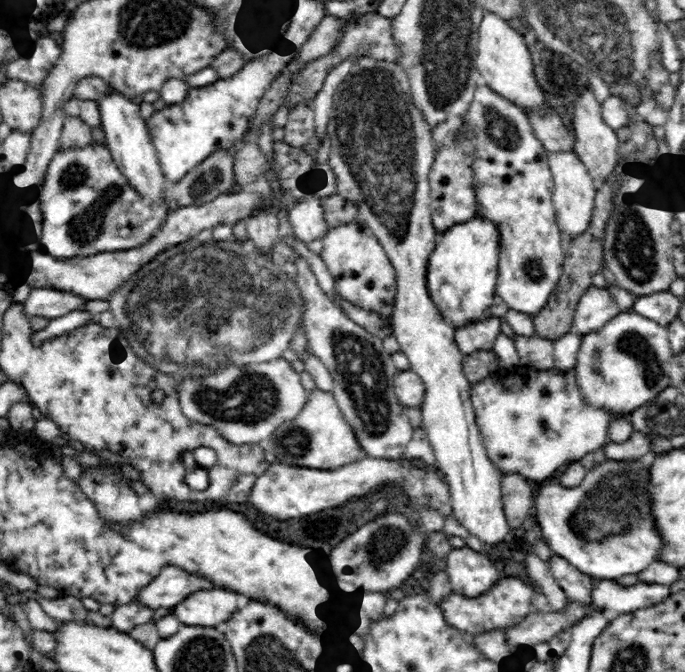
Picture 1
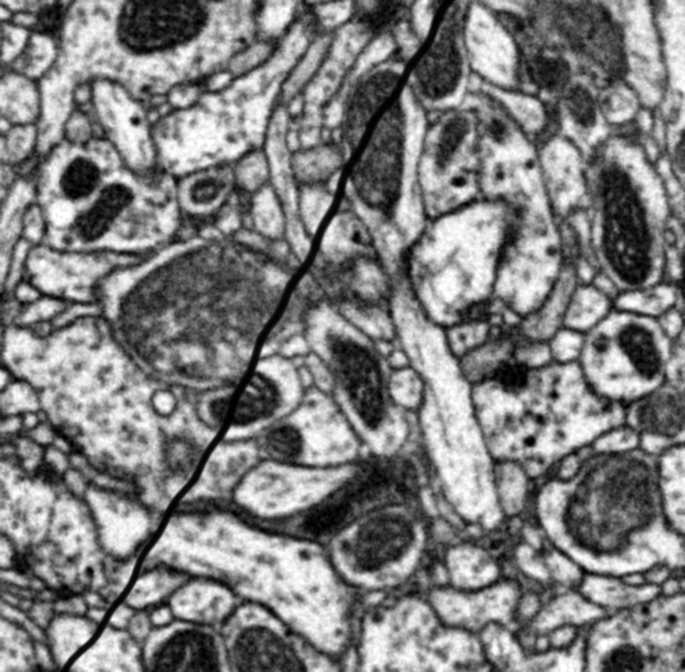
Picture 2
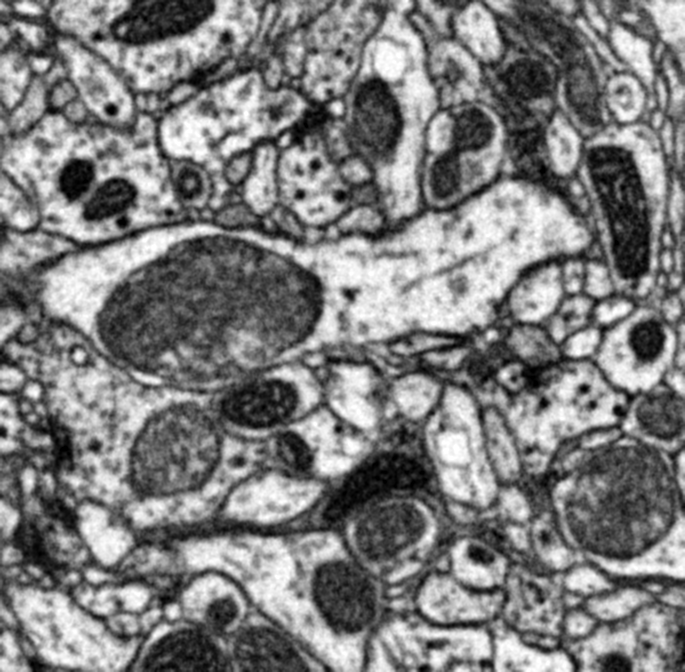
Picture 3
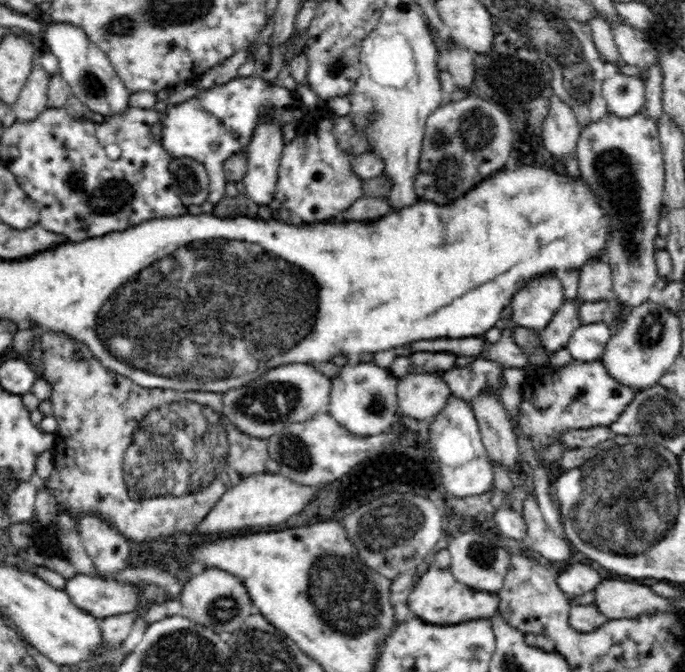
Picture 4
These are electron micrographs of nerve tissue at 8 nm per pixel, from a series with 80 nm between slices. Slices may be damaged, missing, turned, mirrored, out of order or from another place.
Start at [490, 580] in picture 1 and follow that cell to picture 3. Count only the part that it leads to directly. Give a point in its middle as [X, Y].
[476, 564]

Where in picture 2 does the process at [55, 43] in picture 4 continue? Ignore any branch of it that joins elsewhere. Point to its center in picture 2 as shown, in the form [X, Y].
[123, 118]

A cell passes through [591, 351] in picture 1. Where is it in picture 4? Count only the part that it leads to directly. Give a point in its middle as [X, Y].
[649, 342]

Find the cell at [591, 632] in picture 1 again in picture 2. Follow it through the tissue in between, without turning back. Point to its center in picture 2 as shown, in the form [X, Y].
[564, 668]

